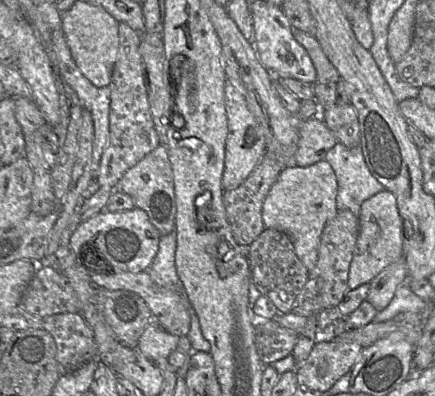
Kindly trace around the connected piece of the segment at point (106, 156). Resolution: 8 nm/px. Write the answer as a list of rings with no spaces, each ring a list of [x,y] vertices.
[[[121,22],[118,23],[118,37],[119,46],[109,84],[109,140],[101,157],[97,177],[97,185],[107,191],[118,189],[124,173],[160,144],[144,83],[142,57],[139,51],[141,33]]]

